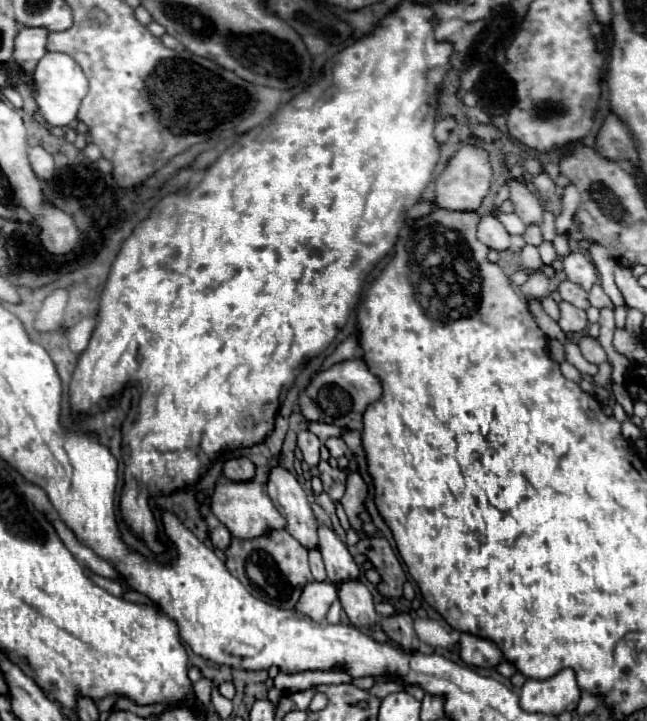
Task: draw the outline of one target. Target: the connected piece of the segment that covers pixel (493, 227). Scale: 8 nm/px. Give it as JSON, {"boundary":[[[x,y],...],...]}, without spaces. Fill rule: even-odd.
{"boundary":[[[485,216],[477,228],[479,240],[493,250],[507,250],[511,246],[511,234],[495,216]]]}

